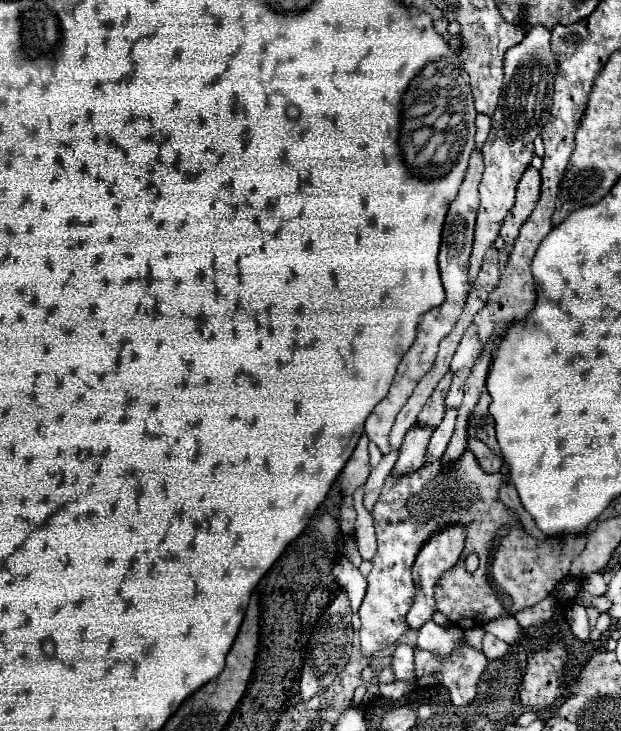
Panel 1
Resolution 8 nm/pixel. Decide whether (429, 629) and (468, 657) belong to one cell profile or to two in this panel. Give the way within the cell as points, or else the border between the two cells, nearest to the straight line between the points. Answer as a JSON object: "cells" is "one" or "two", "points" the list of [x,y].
{"cells":"two","points":[[415,647],[444,657],[451,654],[459,645],[467,643]]}

